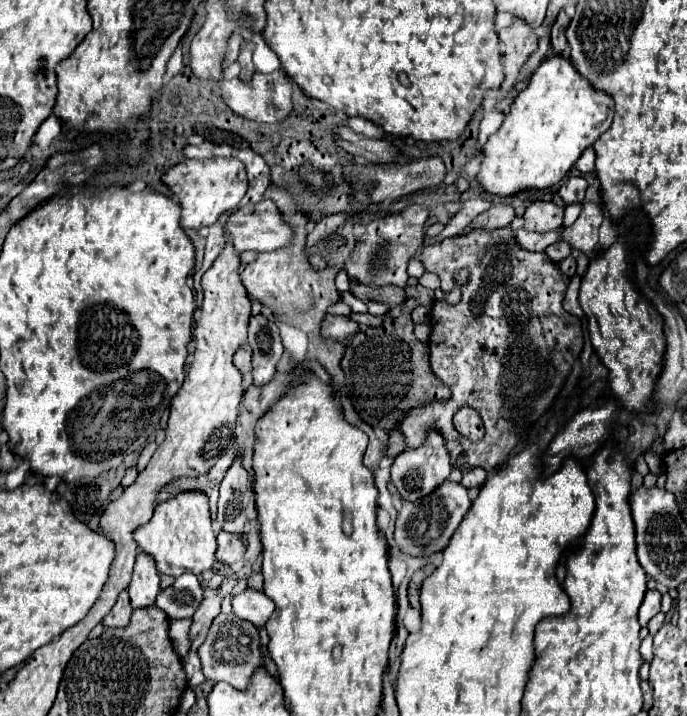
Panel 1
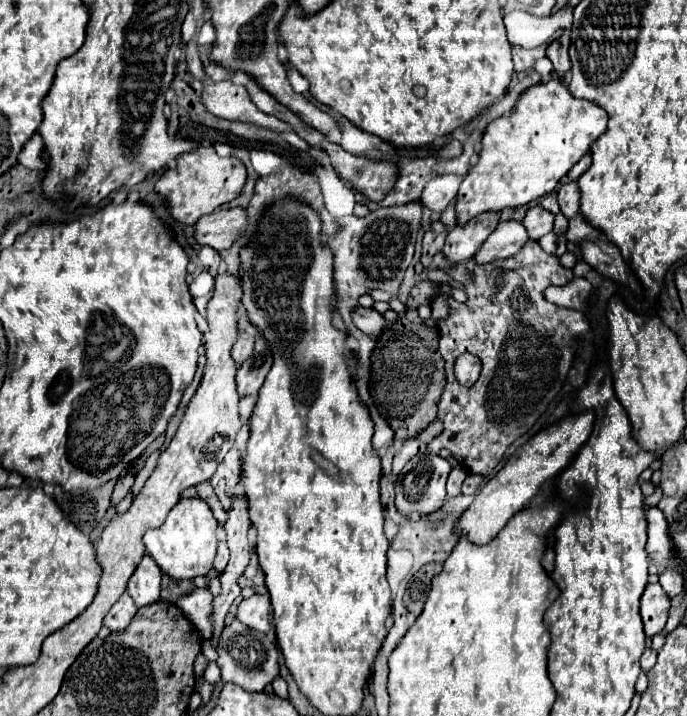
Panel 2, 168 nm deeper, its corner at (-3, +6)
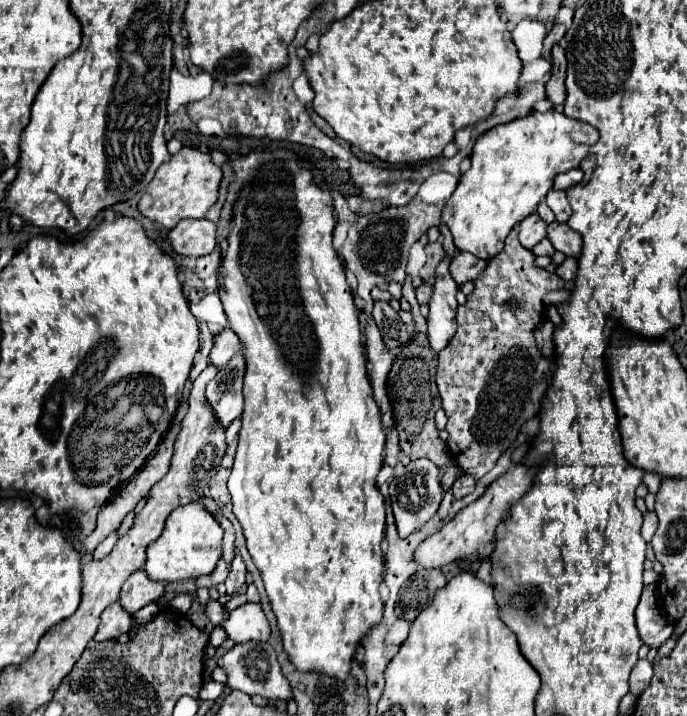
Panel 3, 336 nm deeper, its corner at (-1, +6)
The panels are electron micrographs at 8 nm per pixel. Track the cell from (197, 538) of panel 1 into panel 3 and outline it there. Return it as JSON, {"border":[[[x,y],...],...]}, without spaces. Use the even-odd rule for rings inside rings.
{"border":[[[201,502],[175,508],[165,520],[163,534],[147,546],[145,572],[157,582],[177,582],[209,574],[221,558],[223,530],[219,522],[209,514]]]}

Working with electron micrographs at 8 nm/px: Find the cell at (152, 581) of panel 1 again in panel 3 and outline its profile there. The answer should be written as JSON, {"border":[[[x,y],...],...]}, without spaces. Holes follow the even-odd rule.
{"border":[[[137,570],[131,574],[131,578],[123,584],[123,590],[121,590],[121,606],[129,612],[129,614],[135,614],[137,610],[141,610],[143,606],[151,604],[151,602],[157,602],[161,596],[163,596],[165,588],[161,582],[155,582],[147,576],[145,570]]]}

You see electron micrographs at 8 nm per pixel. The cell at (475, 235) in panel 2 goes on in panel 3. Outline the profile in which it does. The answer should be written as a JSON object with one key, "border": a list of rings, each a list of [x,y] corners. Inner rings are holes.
{"border":[[[445,254],[443,260],[435,268],[435,284],[433,284],[433,296],[429,300],[429,316],[427,316],[427,336],[431,342],[431,348],[435,352],[443,350],[447,342],[453,338],[457,330],[455,322],[455,310],[457,310],[457,300],[455,294],[459,290],[457,282],[449,274],[451,266],[451,256]]]}

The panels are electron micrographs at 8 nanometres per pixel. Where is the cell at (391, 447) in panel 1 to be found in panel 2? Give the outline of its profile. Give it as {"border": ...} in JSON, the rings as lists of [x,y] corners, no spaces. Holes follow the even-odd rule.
{"border":[[[435,420],[435,422],[431,422],[431,426],[425,428],[425,432],[421,432],[421,434],[417,436],[417,440],[421,440],[421,442],[431,442],[431,440],[437,438],[441,432],[443,432],[443,422],[441,422],[441,420]]]}

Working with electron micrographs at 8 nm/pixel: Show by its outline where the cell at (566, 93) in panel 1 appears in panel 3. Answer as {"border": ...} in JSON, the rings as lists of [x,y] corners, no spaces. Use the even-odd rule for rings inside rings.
{"border":[[[547,110],[543,114],[531,112],[523,118],[511,120],[507,124],[493,126],[485,134],[481,134],[473,146],[471,154],[471,168],[461,174],[457,190],[445,202],[441,220],[449,226],[457,250],[471,252],[479,258],[493,258],[503,250],[505,238],[509,230],[529,216],[537,204],[545,198],[545,194],[553,188],[553,178],[559,172],[567,172],[571,168],[579,168],[581,160],[587,156],[587,150],[599,140],[599,130],[587,122],[579,122],[567,118],[563,112]]]}

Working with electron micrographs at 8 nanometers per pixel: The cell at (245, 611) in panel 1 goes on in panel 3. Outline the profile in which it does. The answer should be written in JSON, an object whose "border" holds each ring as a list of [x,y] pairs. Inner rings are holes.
{"border":[[[247,602],[231,610],[223,628],[233,642],[269,638],[269,622],[261,610],[261,604],[255,604],[255,602]]]}

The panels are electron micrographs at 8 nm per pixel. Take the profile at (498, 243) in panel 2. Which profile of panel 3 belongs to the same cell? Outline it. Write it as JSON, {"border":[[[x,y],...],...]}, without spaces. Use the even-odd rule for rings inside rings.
{"border":[[[457,252],[451,262],[451,274],[455,274],[457,284],[463,284],[467,280],[475,280],[485,266],[487,266],[487,260],[477,258],[469,252]]]}

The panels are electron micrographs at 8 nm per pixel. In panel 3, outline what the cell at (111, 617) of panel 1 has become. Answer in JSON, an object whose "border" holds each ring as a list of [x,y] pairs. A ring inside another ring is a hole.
{"border":[[[115,602],[103,610],[101,626],[95,634],[95,640],[113,640],[119,634],[127,632],[129,626],[131,626],[131,616],[123,610],[123,606],[119,602]]]}

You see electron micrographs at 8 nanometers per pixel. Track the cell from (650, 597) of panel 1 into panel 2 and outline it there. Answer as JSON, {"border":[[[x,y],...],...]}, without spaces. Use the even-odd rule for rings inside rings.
{"border":[[[647,584],[643,596],[641,596],[641,618],[645,626],[645,634],[653,638],[659,634],[669,618],[671,600],[661,588],[661,584]]]}

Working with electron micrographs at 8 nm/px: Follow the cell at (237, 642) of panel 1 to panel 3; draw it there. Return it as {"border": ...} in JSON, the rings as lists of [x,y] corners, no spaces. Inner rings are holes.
{"border":[[[251,640],[251,642],[235,644],[225,656],[221,656],[217,666],[227,672],[227,686],[229,688],[237,688],[249,696],[259,694],[259,696],[271,698],[271,700],[289,700],[291,698],[291,686],[289,686],[287,678],[281,674],[277,654],[269,642]]]}

